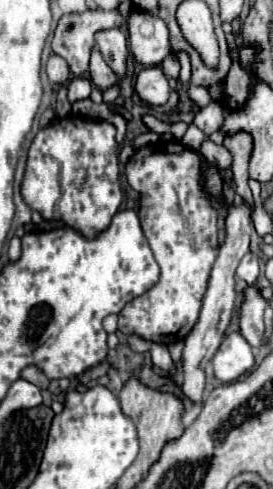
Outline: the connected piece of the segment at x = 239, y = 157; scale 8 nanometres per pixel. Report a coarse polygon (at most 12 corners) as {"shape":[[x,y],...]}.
{"shape":[[235,132],[223,142],[233,152],[233,182],[237,194],[251,202],[249,158],[253,136]]}

